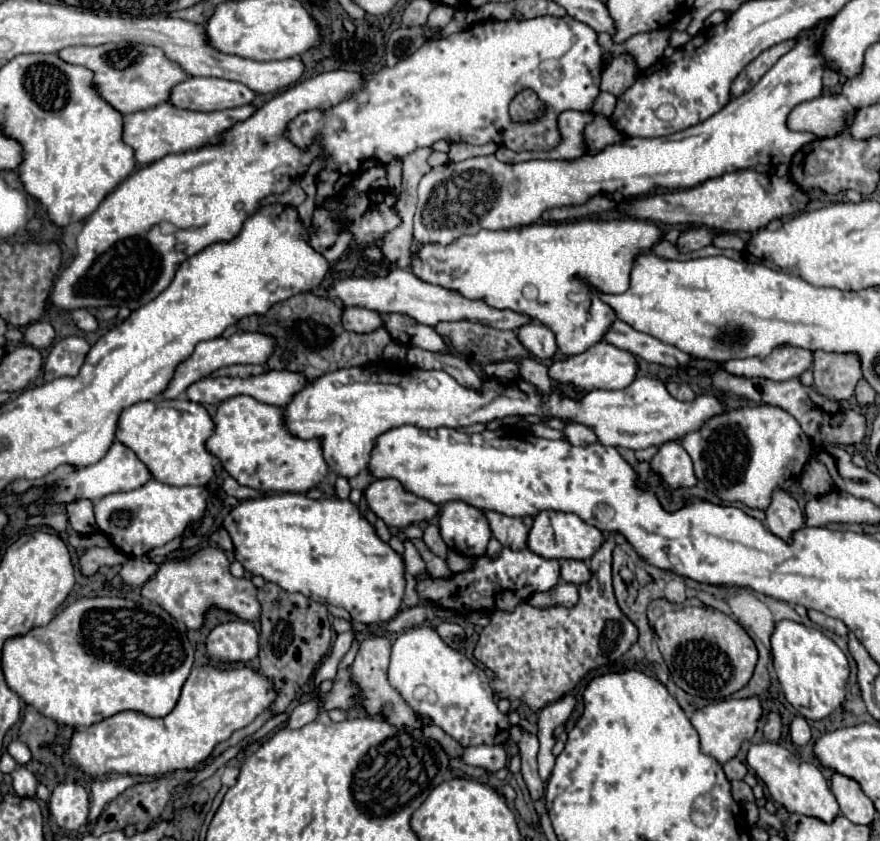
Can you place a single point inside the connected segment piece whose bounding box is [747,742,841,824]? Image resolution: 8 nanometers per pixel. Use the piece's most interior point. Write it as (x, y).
(799, 787)

